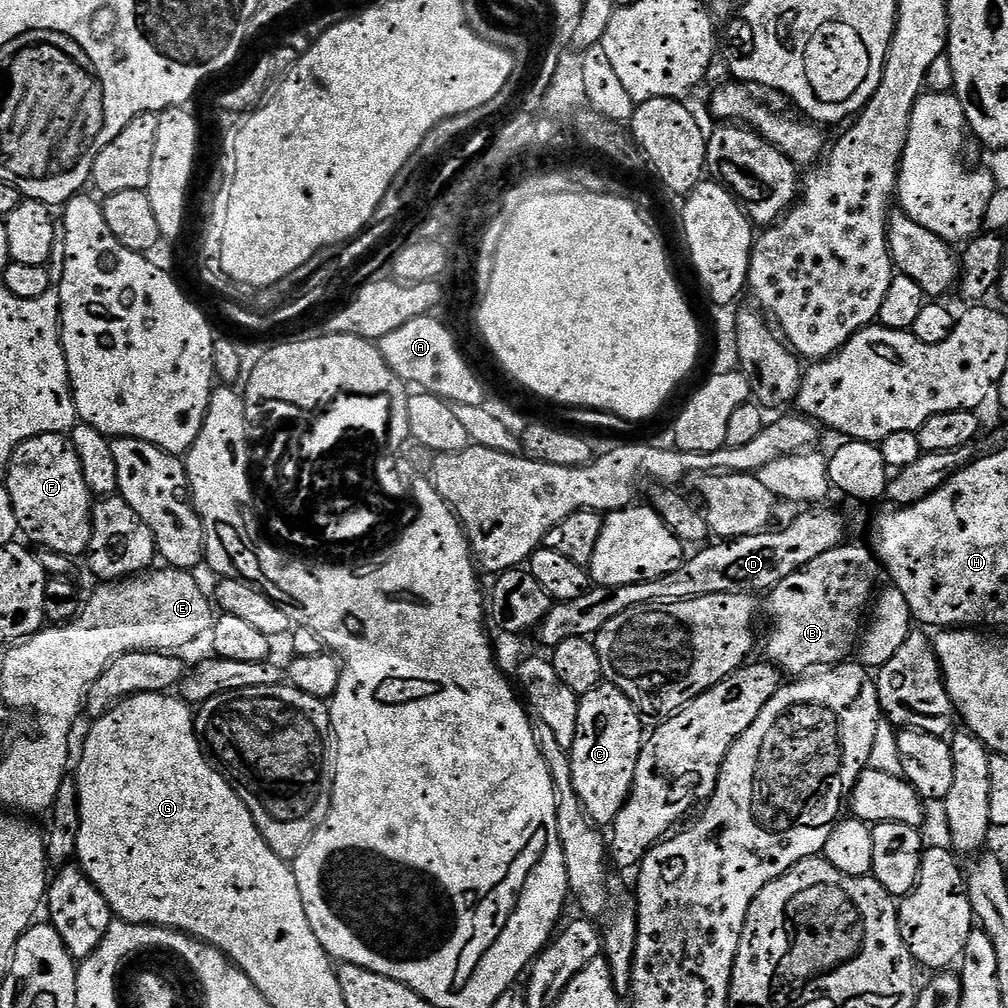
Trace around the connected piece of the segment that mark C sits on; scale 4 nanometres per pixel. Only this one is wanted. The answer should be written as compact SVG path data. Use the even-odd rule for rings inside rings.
M607 682L583 693L578 706L578 730L570 749L574 790L592 823L611 826L632 793L634 770L646 739L645 721L618 690Z

